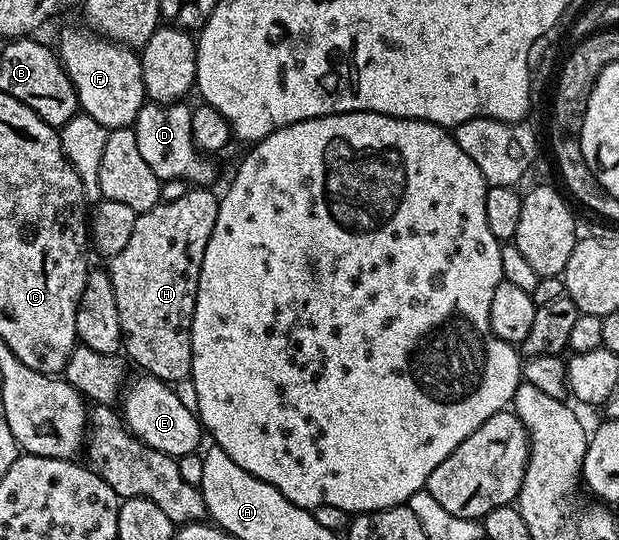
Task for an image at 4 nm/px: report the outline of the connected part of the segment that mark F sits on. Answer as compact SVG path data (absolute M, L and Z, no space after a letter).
M82 28L64 29L56 45L57 56L70 75L71 84L78 95L78 107L108 130L129 128L148 100L141 55L125 44L117 44Z

